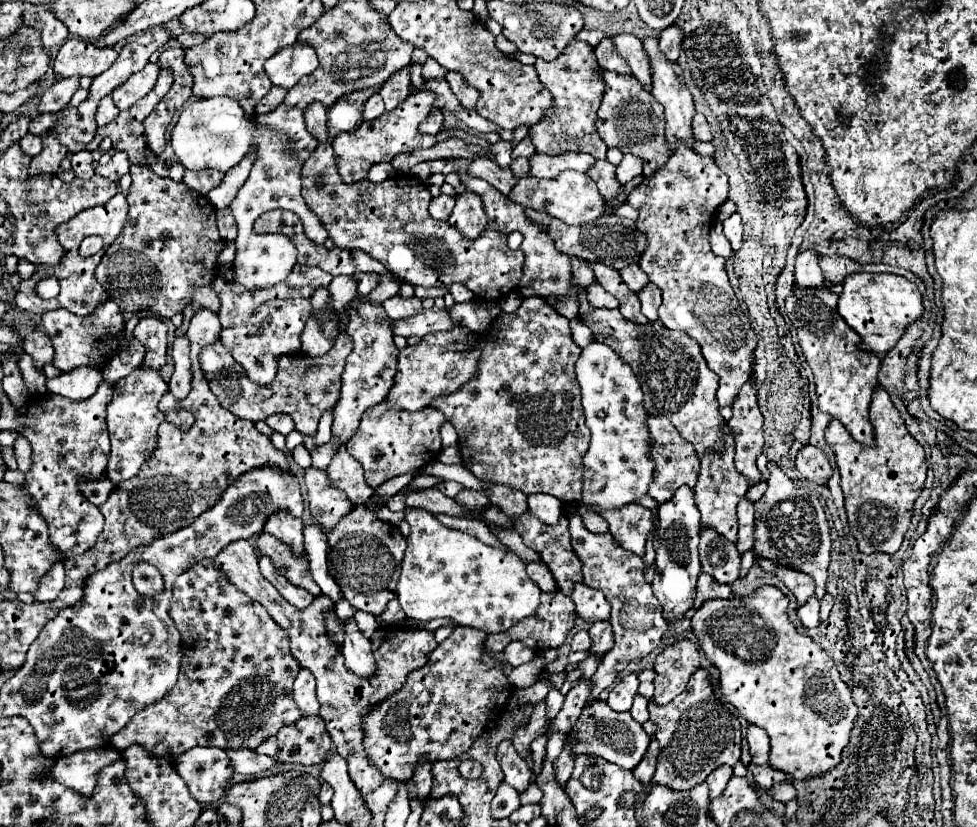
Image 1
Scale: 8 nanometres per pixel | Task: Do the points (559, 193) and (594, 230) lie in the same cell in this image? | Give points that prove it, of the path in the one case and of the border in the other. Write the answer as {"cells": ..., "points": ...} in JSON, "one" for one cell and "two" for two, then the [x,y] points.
{"cells":"two","points":[[524,208],[548,213],[548,216],[556,217],[569,225],[589,223],[589,221],[595,221],[595,219],[604,214]]}

